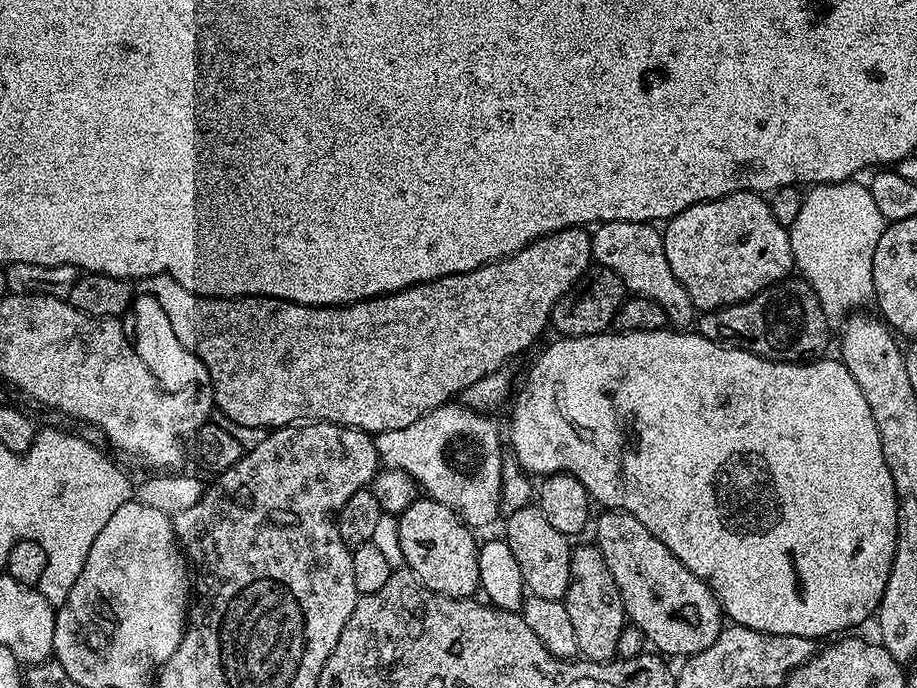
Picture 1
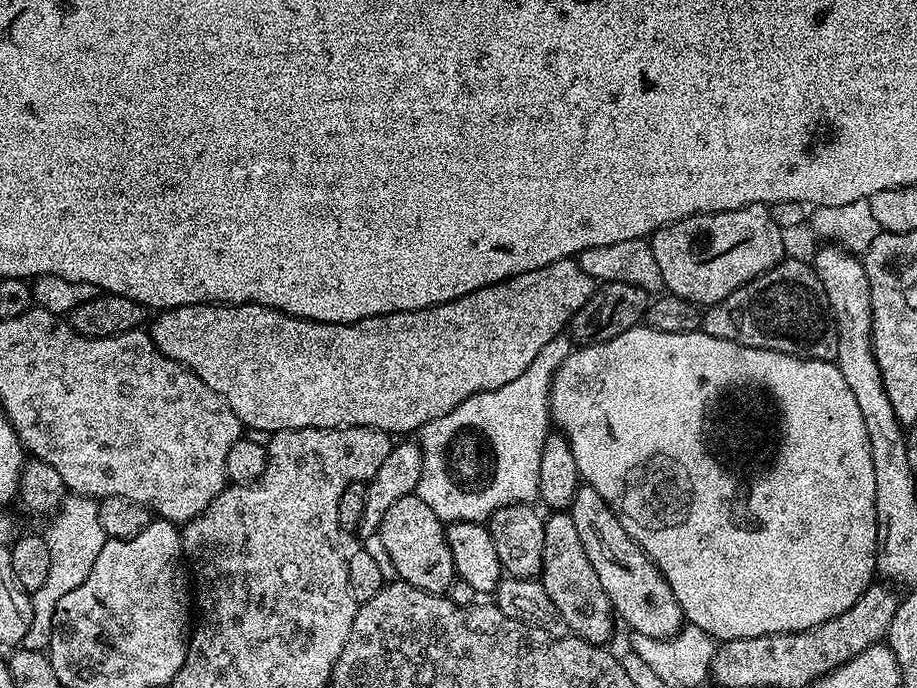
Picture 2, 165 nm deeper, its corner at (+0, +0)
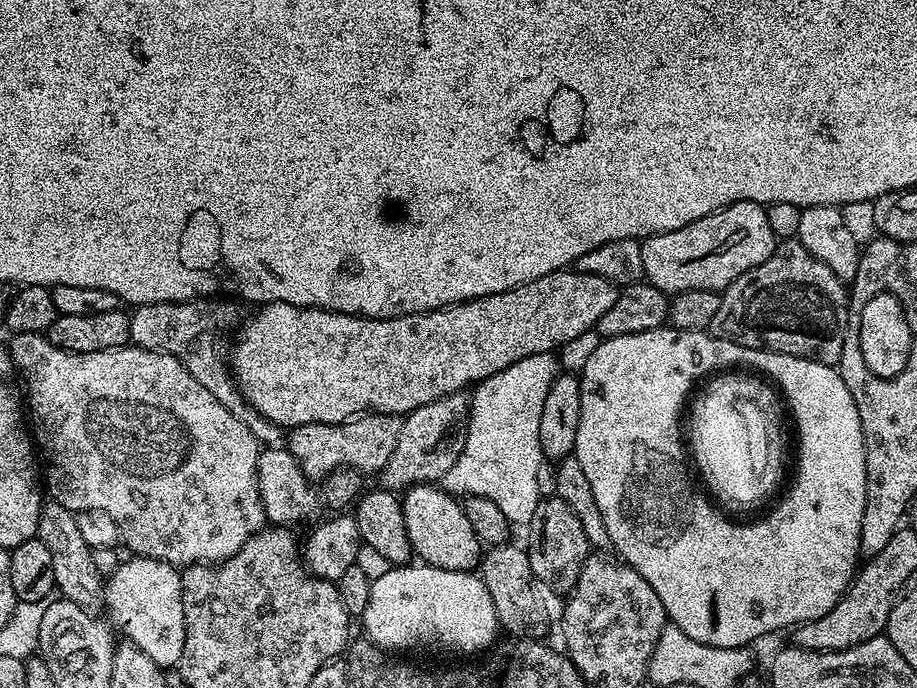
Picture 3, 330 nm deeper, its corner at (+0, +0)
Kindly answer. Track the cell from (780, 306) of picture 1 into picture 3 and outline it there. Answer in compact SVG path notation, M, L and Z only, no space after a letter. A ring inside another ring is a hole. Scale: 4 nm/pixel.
M793 238L777 243L770 258L762 266L754 266L742 274L720 297L718 314L714 314L711 335L734 342L747 348L763 348L769 352L781 352L791 356L807 356L809 360L821 360L823 364L839 365L844 331L848 329L848 297L845 281L826 266L818 262L806 246Z

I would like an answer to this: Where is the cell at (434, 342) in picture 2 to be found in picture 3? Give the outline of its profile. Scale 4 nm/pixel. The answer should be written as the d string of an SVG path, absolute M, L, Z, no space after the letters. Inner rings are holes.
M561 270L546 274L542 278L534 278L528 284L505 292L483 296L477 300L468 300L465 304L452 304L448 308L435 308L432 312L418 312L415 316L395 316L389 320L368 320L364 316L347 316L341 312L328 312L325 308L296 308L292 304L265 304L255 309L256 314L243 326L242 332L237 334L236 345L232 348L230 366L245 403L260 416L265 416L272 424L279 424L284 430L291 430L303 424L342 424L368 413L403 418L409 412L418 410L418 406L426 406L455 392L464 392L467 384L475 386L481 380L506 370L522 358L543 352L556 352L566 342L577 338L578 334L595 329L599 319L614 306L617 295L614 285L598 274Z

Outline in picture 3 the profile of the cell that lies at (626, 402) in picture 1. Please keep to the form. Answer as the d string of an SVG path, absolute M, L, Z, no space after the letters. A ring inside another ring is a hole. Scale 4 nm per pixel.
M661 326L642 333L622 334L620 337L601 339L598 348L588 357L586 366L579 373L578 379L580 381L580 421L574 459L580 463L582 474L586 474L586 479L590 481L590 490L594 494L594 502L598 502L598 510L602 514L602 522L608 531L611 547L613 549L616 547L620 551L619 559L637 571L650 584L661 599L662 606L667 612L667 619L675 627L682 629L686 634L690 634L690 638L706 646L743 648L755 645L755 640L760 640L763 636L778 631L779 628L790 627L791 629L793 626L822 618L839 602L841 596L848 591L848 585L852 583L858 571L856 560L858 561L860 556L862 514L868 505L866 502L868 475L866 474L864 431L862 422L858 418L858 406L846 382L833 365L823 364L821 360L809 360L807 356L791 356L781 352L769 352L763 348L738 346L734 342L723 340L708 332L687 332L671 326ZM735 364L745 364L748 368L757 368L758 371L765 372L784 391L784 396L792 407L792 416L796 419L796 436L800 439L800 453L796 456L796 481L793 482L792 489L785 494L784 501L765 520L756 520L753 524L735 524L734 521L727 520L715 508L717 505L699 487L696 489L692 485L693 473L690 471L690 460L686 455L686 444L685 441L684 444L680 441L680 411L684 408L684 399L687 398L692 383L702 379L707 372L712 372L715 368L732 370Z

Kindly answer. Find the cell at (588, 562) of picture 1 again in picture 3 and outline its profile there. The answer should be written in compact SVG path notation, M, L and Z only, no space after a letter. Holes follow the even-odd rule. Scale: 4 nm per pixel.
M552 494L550 498L541 499L538 510L534 510L534 518L530 525L532 545L527 545L526 551L530 558L530 570L536 577L551 586L557 593L568 594L579 580L583 564L590 555L590 545L586 538L586 530L582 530L582 522L562 502L560 497Z

